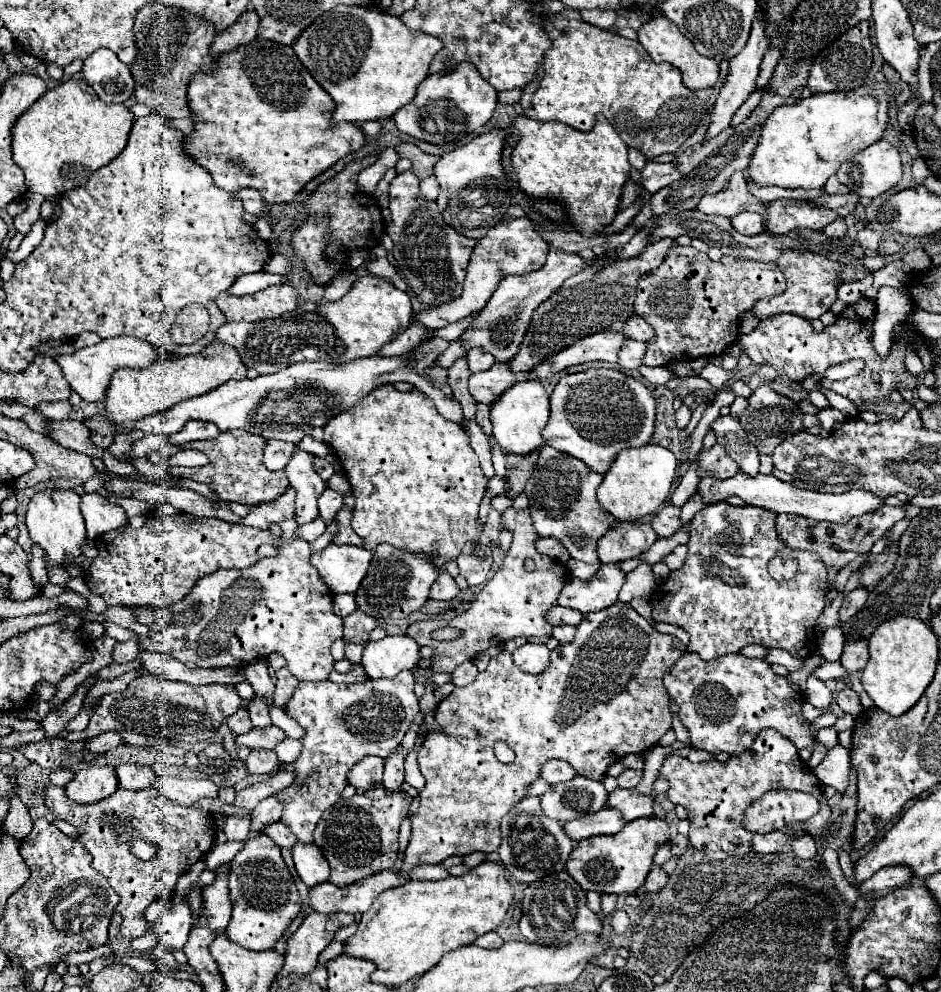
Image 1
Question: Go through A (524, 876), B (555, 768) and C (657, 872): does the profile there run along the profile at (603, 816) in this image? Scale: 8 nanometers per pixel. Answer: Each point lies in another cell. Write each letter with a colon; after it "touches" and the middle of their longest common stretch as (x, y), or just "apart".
A: touches (568, 834)
B: apart
C: apart

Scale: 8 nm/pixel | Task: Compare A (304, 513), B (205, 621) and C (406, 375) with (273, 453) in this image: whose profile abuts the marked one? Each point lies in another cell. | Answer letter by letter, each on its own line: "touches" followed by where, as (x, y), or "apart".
A: touches (290, 458)
B: apart
C: touches (283, 440)

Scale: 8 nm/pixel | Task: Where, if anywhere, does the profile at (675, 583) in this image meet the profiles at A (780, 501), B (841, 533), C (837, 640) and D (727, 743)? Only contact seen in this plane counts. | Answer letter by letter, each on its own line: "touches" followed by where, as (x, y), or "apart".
A: touches (762, 507)
B: touches (814, 553)
C: touches (816, 644)
D: touches (711, 659)

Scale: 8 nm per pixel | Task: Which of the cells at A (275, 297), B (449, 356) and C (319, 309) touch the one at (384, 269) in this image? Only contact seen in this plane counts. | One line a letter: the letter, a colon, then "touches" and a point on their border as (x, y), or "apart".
A: apart
B: apart
C: touches (388, 281)

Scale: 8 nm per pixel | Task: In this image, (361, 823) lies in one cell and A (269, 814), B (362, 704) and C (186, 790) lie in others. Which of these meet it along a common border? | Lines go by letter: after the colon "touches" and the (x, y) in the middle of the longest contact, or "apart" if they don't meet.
A: apart
B: touches (321, 817)
C: apart

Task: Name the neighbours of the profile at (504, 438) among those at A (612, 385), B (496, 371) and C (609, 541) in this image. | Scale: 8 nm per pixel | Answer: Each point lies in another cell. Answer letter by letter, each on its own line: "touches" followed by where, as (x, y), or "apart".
A: touches (547, 421)
B: touches (504, 391)
C: apart

